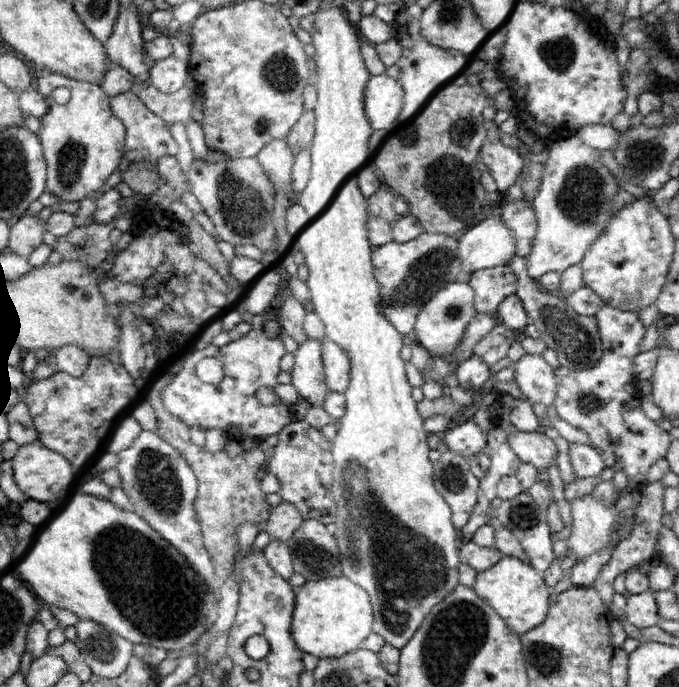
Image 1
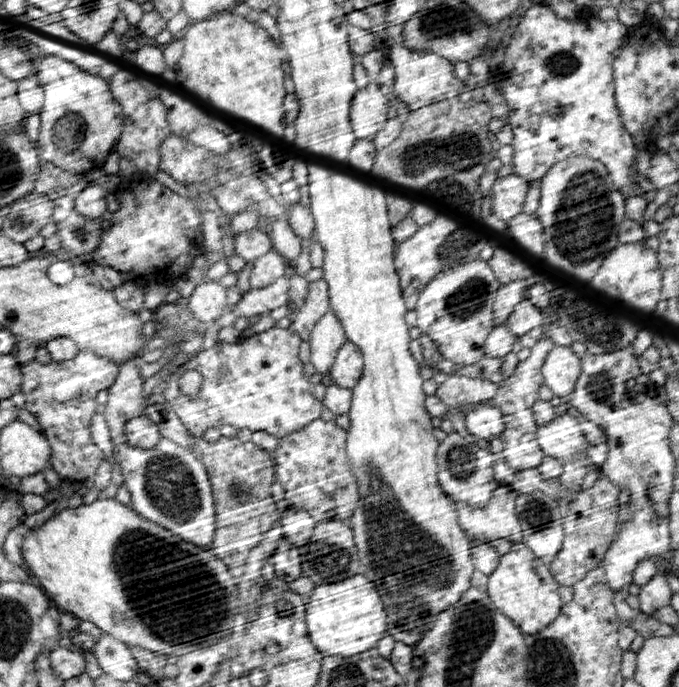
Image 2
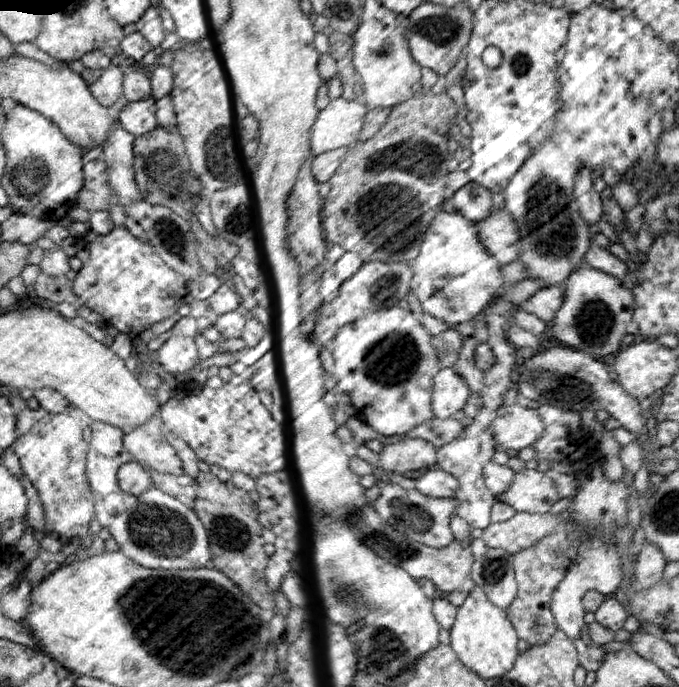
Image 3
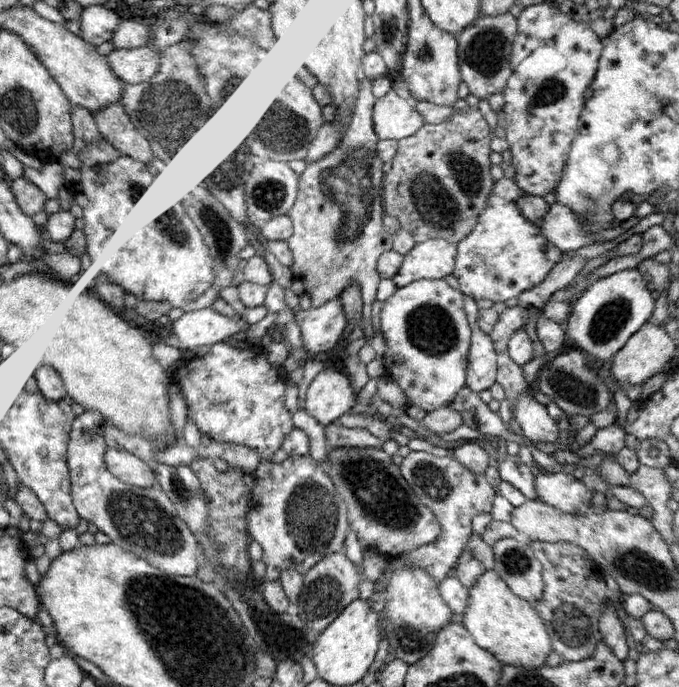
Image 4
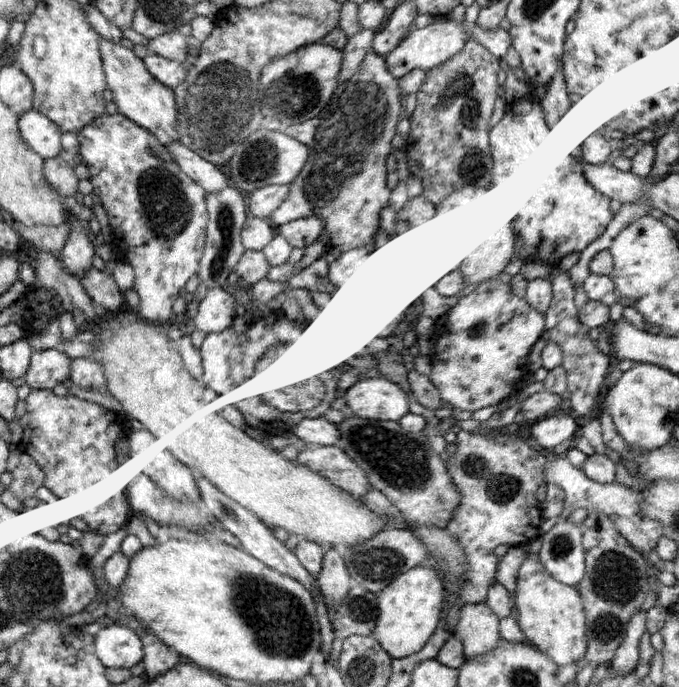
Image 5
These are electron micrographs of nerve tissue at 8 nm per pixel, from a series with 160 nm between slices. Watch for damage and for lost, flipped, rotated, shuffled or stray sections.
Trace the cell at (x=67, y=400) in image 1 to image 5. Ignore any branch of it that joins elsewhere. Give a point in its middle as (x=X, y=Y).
(x=74, y=442)

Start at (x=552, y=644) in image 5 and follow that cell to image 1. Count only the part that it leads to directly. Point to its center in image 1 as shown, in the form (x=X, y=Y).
(x=514, y=588)

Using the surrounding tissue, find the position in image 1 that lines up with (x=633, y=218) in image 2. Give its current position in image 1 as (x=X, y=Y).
(x=636, y=194)

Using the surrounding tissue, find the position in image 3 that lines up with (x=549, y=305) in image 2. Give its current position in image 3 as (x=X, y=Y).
(x=488, y=365)

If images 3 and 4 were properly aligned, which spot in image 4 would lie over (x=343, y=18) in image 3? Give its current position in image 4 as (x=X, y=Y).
(x=389, y=16)

